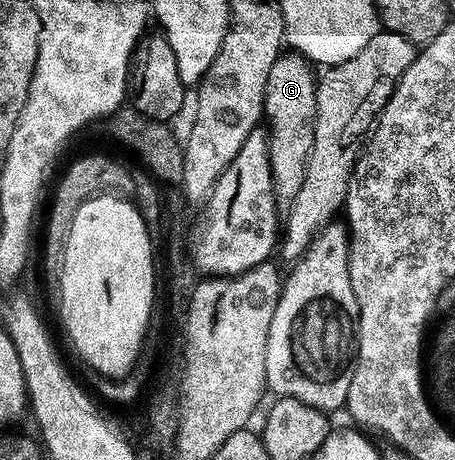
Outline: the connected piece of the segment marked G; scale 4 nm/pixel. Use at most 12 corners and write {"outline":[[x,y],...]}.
{"outline":[[288,49],[266,77],[262,119],[276,204],[302,189],[318,75]]}

